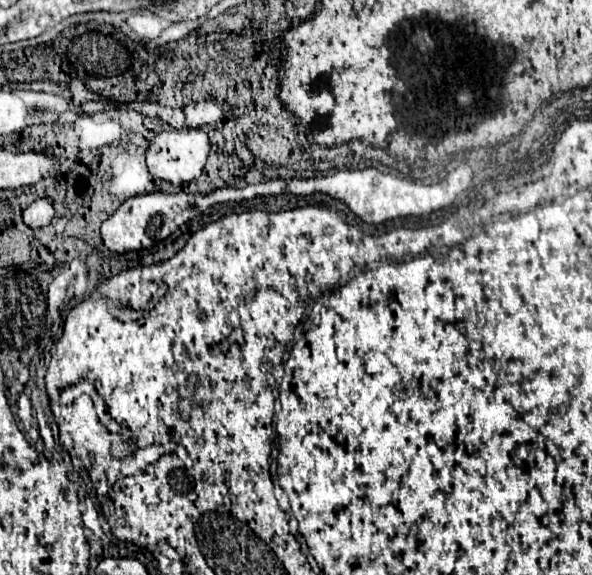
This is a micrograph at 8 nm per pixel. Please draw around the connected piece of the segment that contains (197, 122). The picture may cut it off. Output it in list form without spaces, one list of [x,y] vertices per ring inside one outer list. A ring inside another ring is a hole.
[[[190,102],[188,106],[184,106],[184,114],[186,114],[186,124],[192,128],[216,124],[224,116],[222,108],[216,102]]]

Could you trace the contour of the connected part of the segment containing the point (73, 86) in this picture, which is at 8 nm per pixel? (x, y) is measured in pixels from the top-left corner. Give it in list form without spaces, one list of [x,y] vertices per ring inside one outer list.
[[[74,78],[74,80],[70,82],[70,92],[72,92],[72,102],[78,104],[78,106],[88,101],[100,100],[100,96],[92,94],[92,92],[84,86],[84,82],[78,80],[78,78]]]

